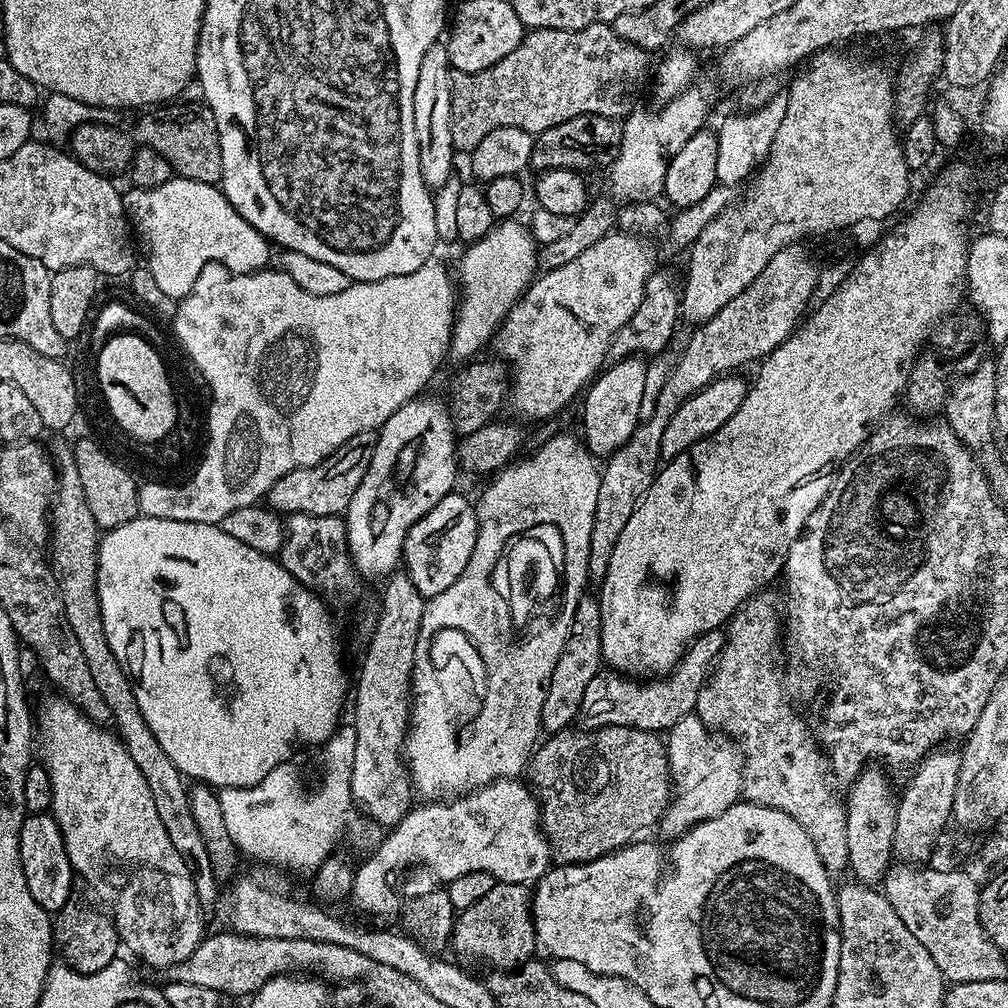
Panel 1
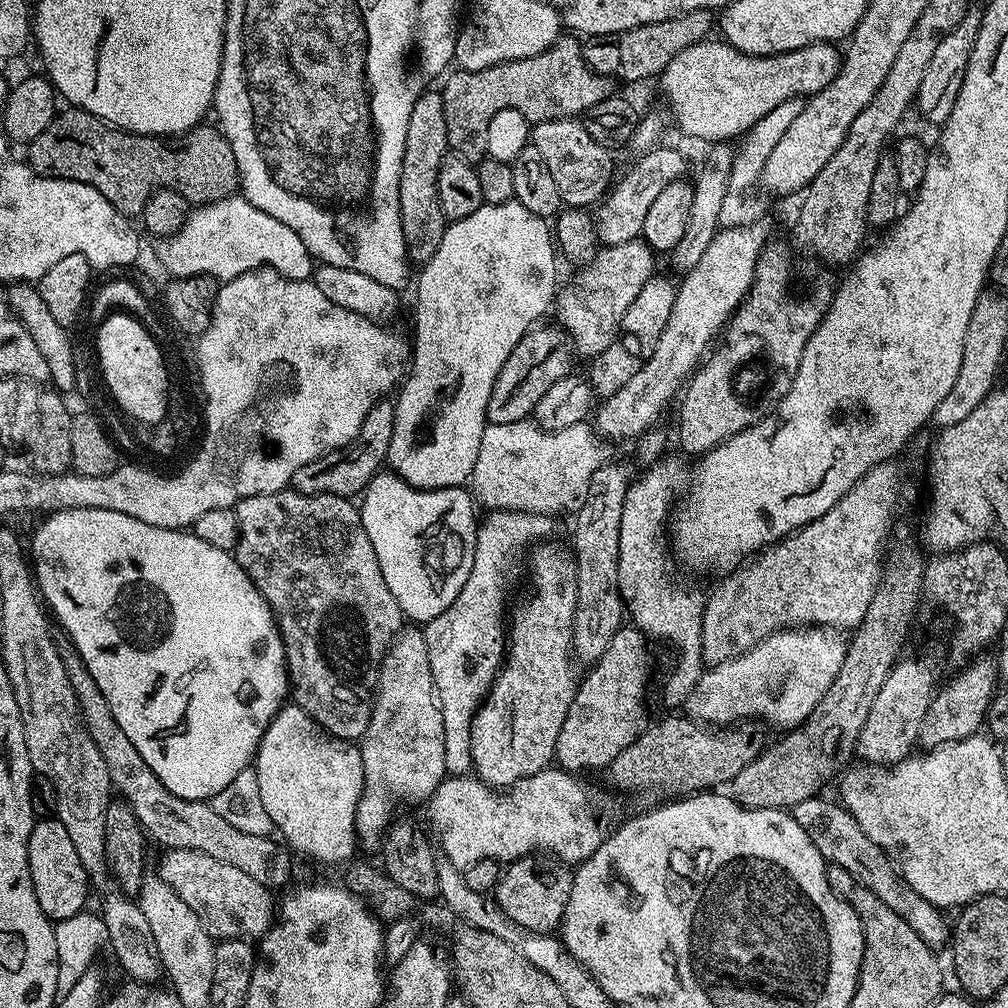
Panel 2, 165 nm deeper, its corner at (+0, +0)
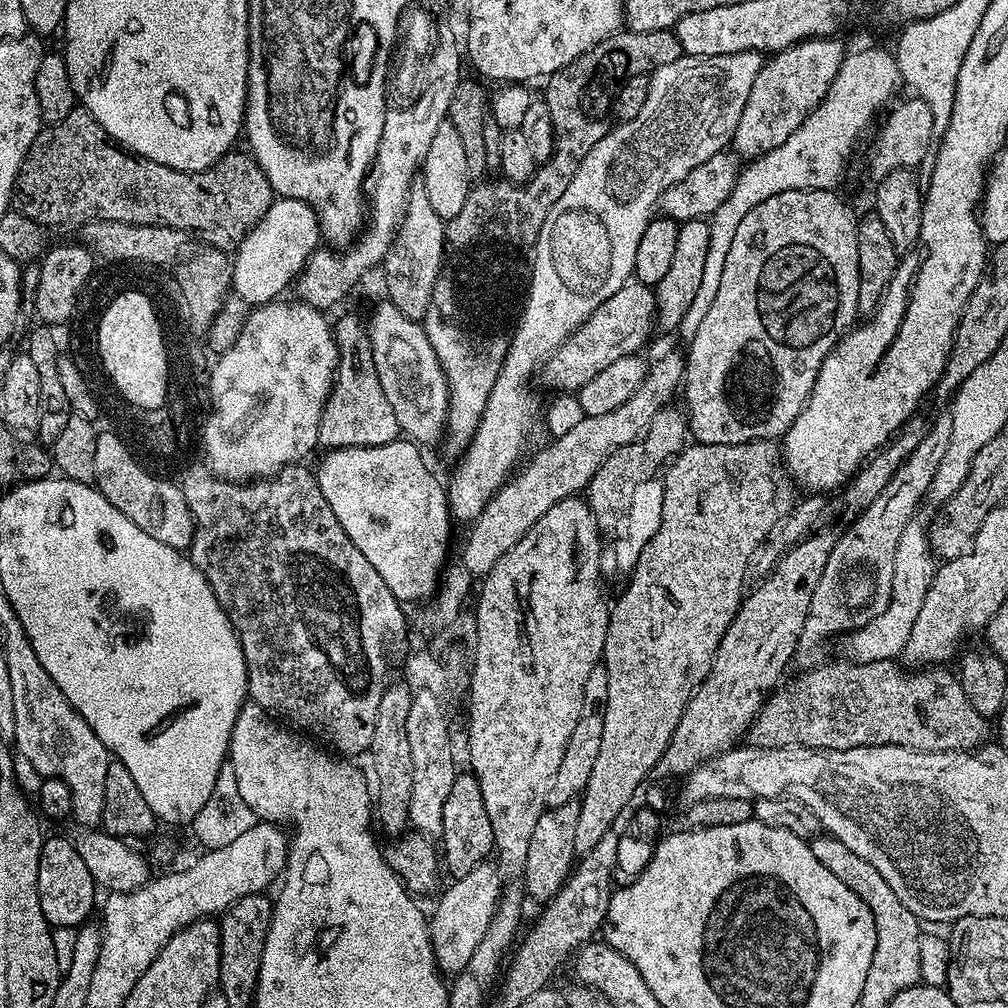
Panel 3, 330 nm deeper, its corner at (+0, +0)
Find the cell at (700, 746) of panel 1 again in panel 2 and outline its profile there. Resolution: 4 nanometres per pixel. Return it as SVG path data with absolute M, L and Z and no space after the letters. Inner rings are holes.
M827 626L783 628L770 634L741 656L705 667L694 682L694 690L684 699L683 711L709 726L732 726L749 718L769 720L780 730L803 725L842 670L849 643L844 636L841 629Z

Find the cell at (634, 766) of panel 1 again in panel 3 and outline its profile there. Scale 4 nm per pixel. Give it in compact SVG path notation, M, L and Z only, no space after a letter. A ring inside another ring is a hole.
M896 660L847 663L824 664L821 668L816 668L813 672L798 677L793 684L786 685L787 683L785 683L783 686L777 687L765 700L759 714L752 722L750 729L751 743L758 748L825 748L826 750L850 750L858 746L902 746L903 748L913 748L919 752L962 752L975 750L989 743L988 726L990 726L990 720L974 710L973 703L967 698L955 671L947 672L949 669L944 666L929 666L919 670L909 670L897 663Z

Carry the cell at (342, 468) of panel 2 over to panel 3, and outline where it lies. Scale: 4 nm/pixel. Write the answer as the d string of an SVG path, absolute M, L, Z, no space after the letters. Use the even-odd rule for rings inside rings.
M344 316L335 321L334 331L340 360L336 363L336 378L332 381L332 392L318 426L317 445L331 450L394 442L401 435L401 430L398 418L394 418L394 410L390 410L390 402L386 402L382 382L378 382L378 370L374 370L374 354L365 321L356 316Z

